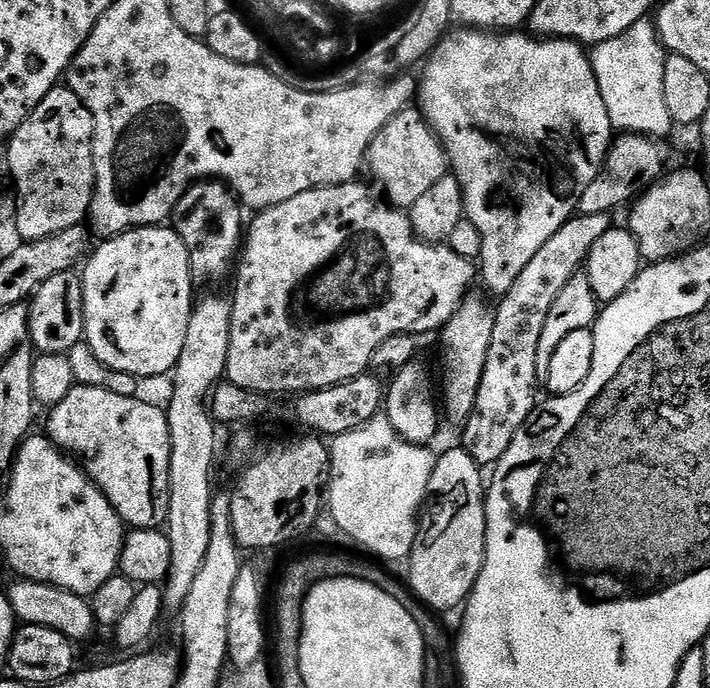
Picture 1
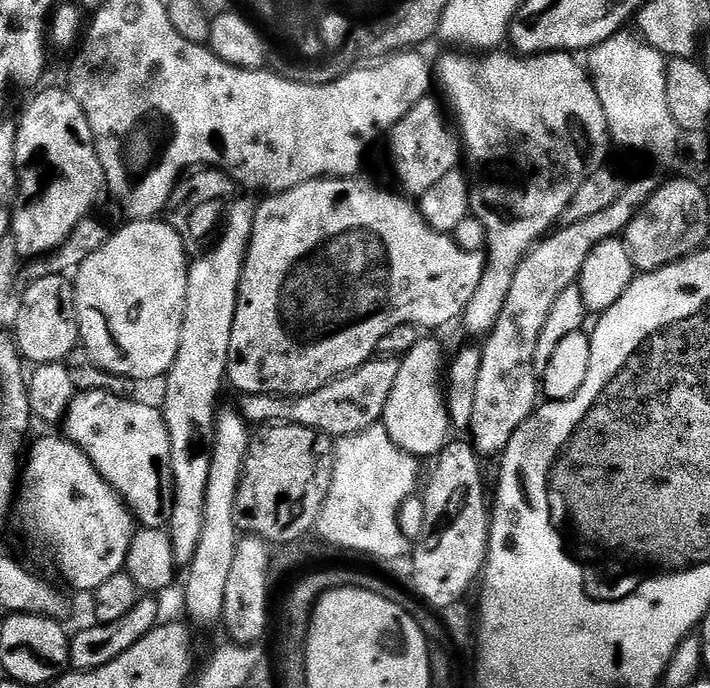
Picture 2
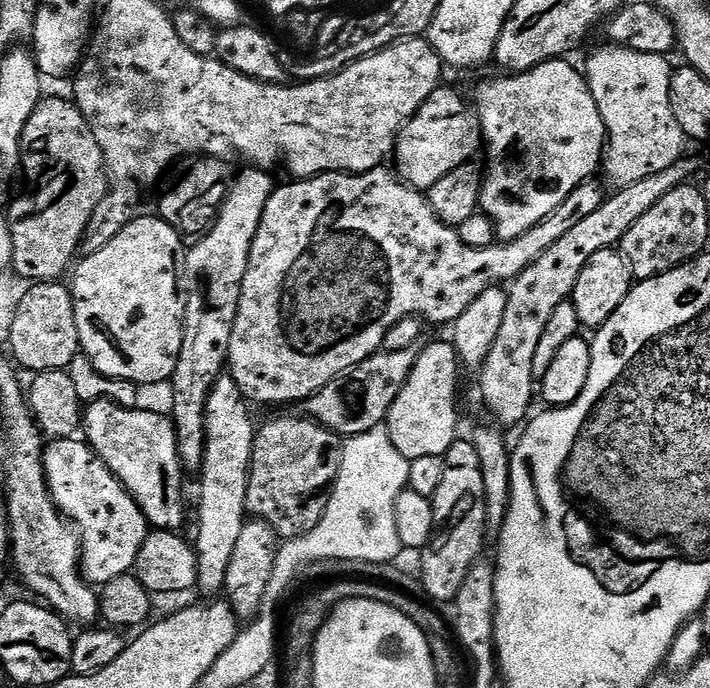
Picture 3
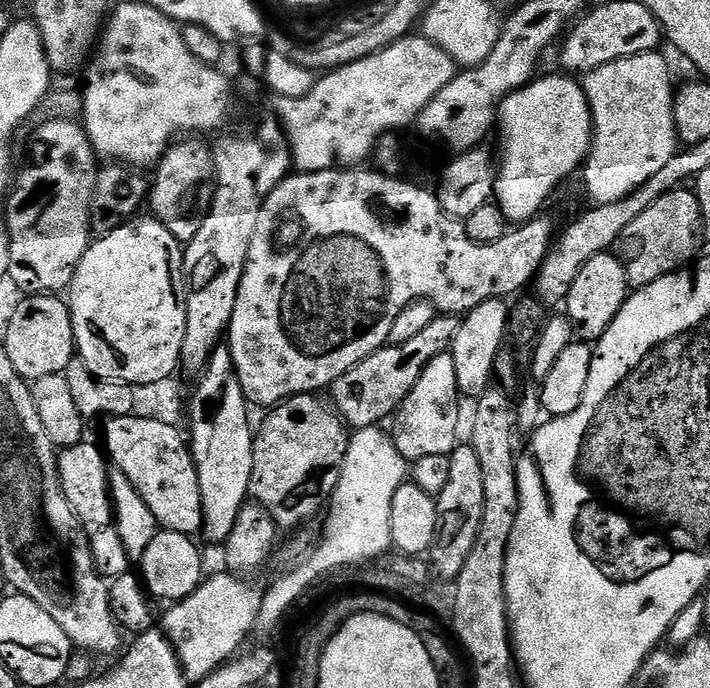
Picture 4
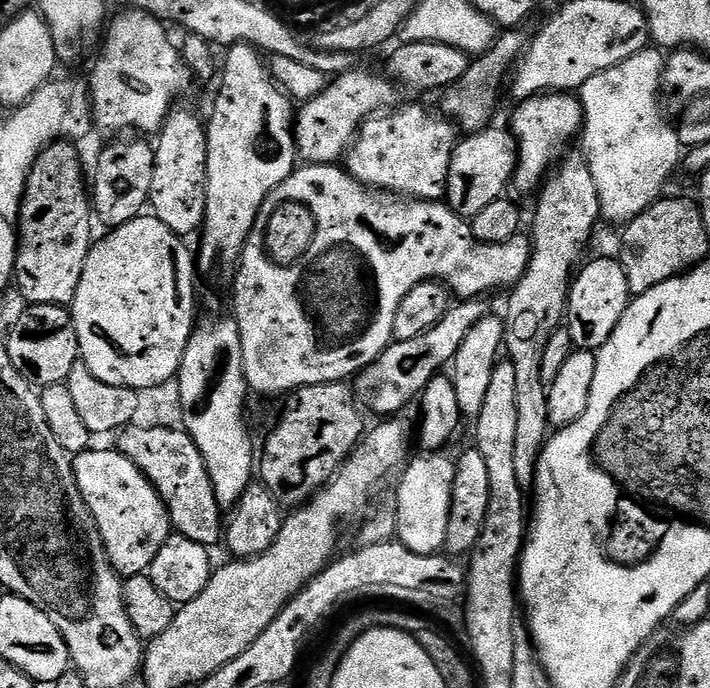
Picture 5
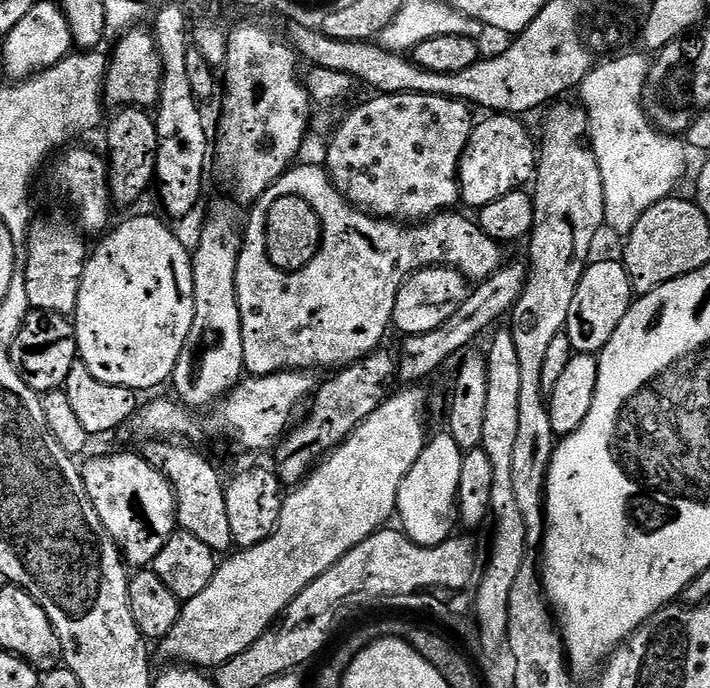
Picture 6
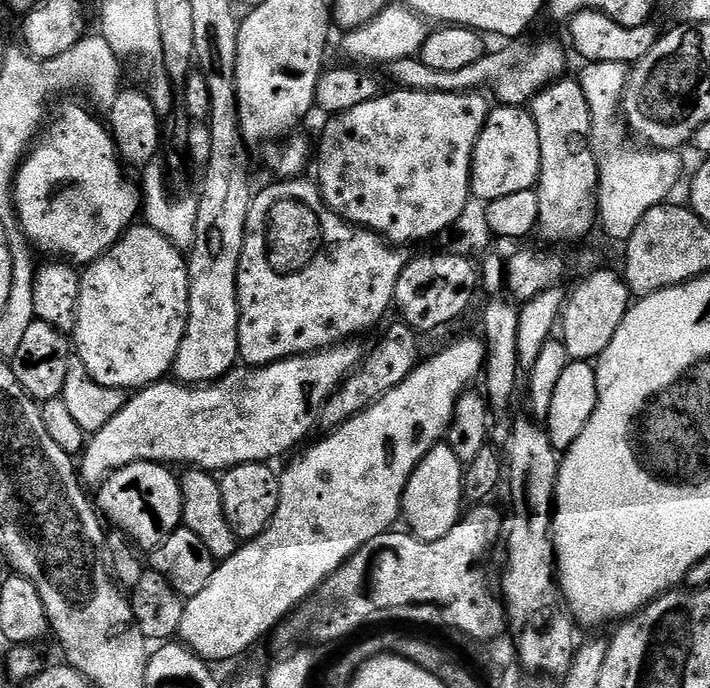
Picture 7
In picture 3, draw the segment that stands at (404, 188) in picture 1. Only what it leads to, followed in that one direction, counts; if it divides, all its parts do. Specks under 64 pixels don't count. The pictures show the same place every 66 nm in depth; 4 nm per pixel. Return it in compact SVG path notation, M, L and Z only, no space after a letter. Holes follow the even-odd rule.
M441 86L434 90L434 94L430 94L430 98L419 108L416 115L404 123L394 141L395 171L403 183L417 190L432 188L434 182L438 182L443 176L459 173L459 168L475 154L476 143L481 143L482 140L482 129L479 115L469 101L468 104L454 89Z

